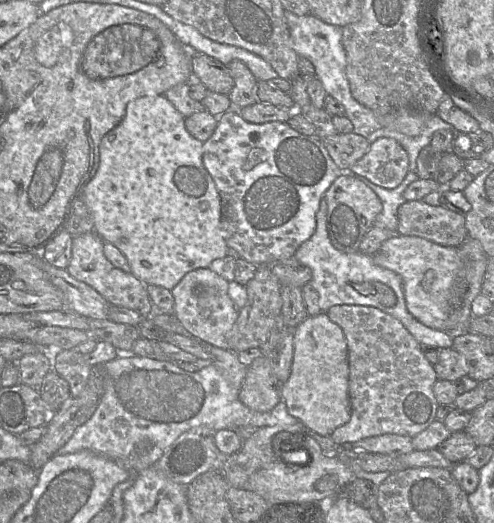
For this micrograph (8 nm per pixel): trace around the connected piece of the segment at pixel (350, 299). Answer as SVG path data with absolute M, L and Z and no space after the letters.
M325 195L316 214L316 230L296 251L296 259L309 267L312 278L309 283L319 295L319 307L323 312L335 305L361 305L375 307L398 319L421 346L437 349L452 348L453 335L429 328L415 319L407 310L401 277L392 270L377 266L372 255L361 252L343 253L331 243L327 229L327 202Z

